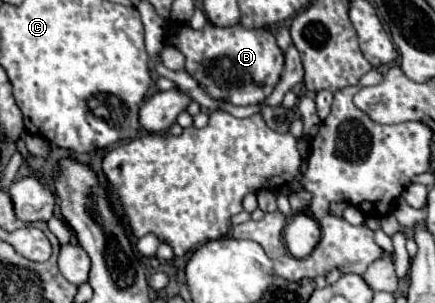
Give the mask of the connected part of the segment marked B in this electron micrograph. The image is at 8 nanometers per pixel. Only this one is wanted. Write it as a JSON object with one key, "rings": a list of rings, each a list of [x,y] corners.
{"rings":[[[174,24],[170,26],[166,46],[174,46],[186,56],[184,70],[214,100],[226,100],[234,106],[262,102],[272,94],[284,70],[284,54],[276,44],[274,34],[266,28],[244,28],[242,24],[222,28],[206,24],[202,30],[194,30],[190,24]]]}

